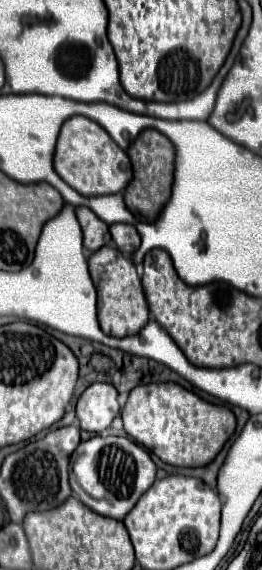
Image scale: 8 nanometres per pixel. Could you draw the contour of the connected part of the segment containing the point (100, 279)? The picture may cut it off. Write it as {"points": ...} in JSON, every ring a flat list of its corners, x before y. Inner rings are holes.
{"points":[[105,246,97,250,89,258,89,272,97,288,97,308,99,308,99,324,107,336,133,336,137,334,149,320,149,308,145,300,145,292,137,270,129,258,125,258,117,248]]}

